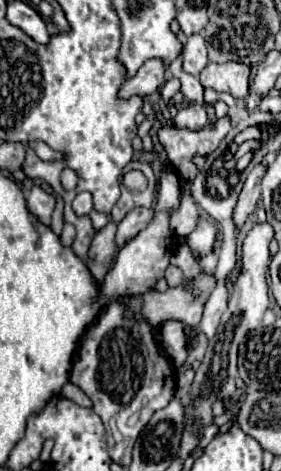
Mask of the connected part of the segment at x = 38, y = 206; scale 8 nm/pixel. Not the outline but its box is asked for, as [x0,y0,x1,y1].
[26,185,56,225]

